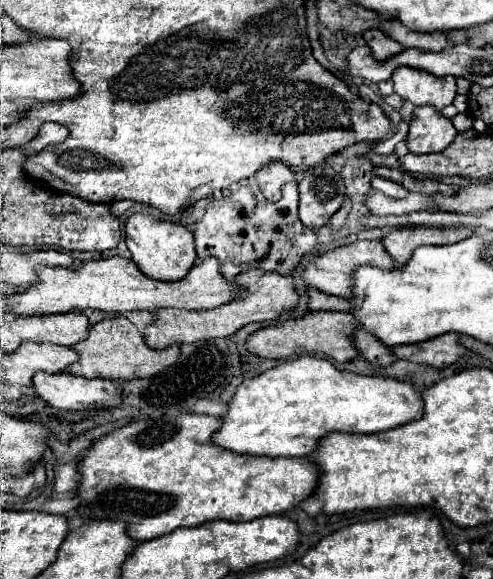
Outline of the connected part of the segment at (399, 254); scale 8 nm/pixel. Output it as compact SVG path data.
M410 225L394 229L390 235L382 239L384 249L396 265L404 265L412 251L420 245L450 245L470 237L472 231L466 227L424 227L424 225Z

